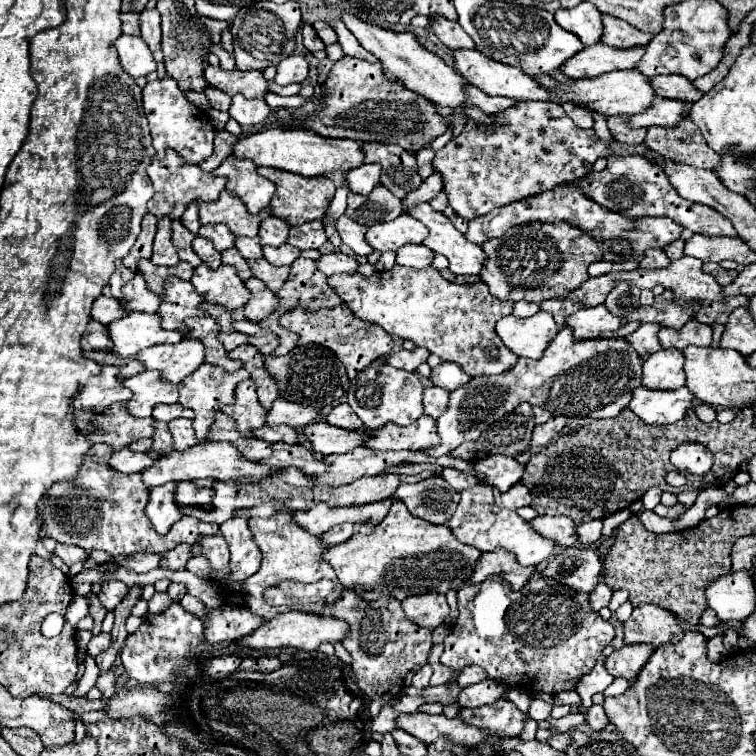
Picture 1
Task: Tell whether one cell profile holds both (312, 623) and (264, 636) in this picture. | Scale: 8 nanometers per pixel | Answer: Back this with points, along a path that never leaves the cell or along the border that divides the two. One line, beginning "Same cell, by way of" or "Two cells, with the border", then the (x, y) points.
Same cell, by way of (288, 633)

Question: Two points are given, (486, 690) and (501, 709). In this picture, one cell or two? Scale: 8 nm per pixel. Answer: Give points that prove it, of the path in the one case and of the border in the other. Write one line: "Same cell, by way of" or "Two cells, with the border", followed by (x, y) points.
Two cells, with the border (461, 707), (477, 708), (486, 704), (493, 704), (494, 702), (496, 702), (496, 700), (506, 697)

